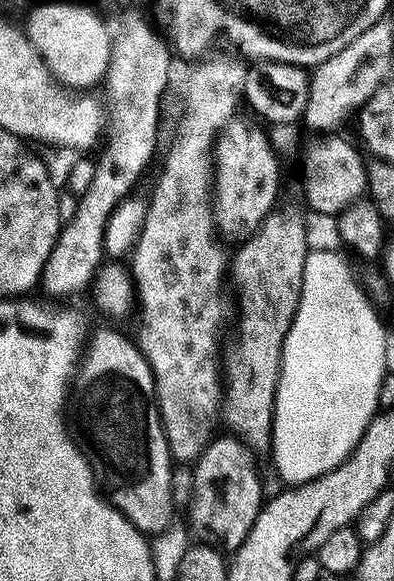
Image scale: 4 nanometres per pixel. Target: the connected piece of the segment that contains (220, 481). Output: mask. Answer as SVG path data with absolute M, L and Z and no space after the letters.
M226 433L223 439L211 438L204 447L202 454L193 464L194 488L188 508L188 530L199 543L206 543L210 547L217 547L223 553L233 553L248 537L248 529L256 521L264 502L262 483L258 480L258 467L254 464L255 452L251 451L241 439Z

